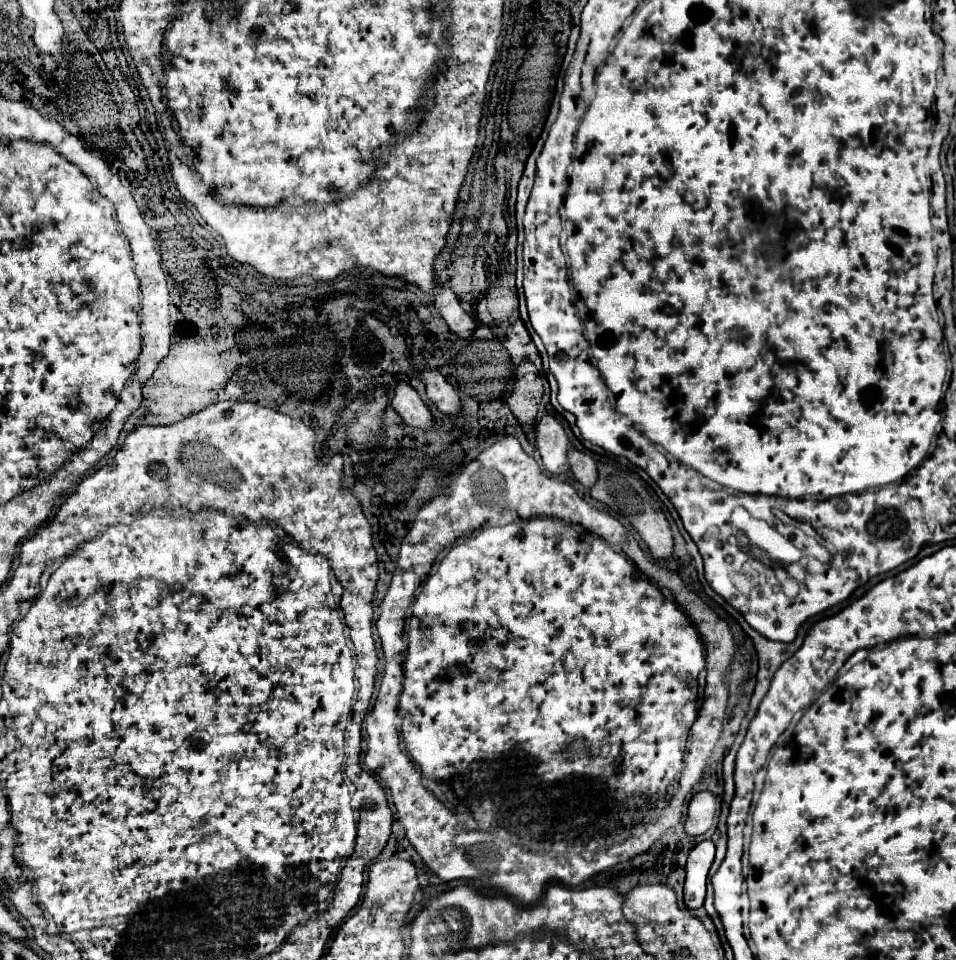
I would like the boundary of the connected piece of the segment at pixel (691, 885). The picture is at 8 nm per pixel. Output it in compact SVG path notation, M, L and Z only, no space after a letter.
M702 840L696 844L686 862L686 882L684 882L684 902L688 908L700 908L706 896L708 870L714 860L716 846L712 840Z

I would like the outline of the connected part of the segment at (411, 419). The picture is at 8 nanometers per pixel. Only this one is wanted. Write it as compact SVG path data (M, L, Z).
M404 380L396 382L392 408L394 408L396 414L400 414L400 418L408 426L422 428L422 430L428 430L432 426L434 418L432 418L430 410L426 408L426 404L418 396L418 392L408 382L404 382Z

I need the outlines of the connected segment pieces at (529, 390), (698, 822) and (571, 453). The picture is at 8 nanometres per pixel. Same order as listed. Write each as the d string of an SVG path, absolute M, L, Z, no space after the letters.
M522 360L514 370L514 384L510 396L506 398L506 404L516 416L516 420L520 422L530 442L536 440L534 422L536 422L540 400L542 400L542 378L532 362Z
M698 792L692 796L688 806L688 818L686 818L686 832L690 836L704 834L714 820L716 812L716 796L712 792Z
M570 448L568 450L568 464L570 464L570 470L574 474L574 478L584 486L584 488L592 488L594 482L596 482L596 460L590 456L590 454L584 454L576 448Z

